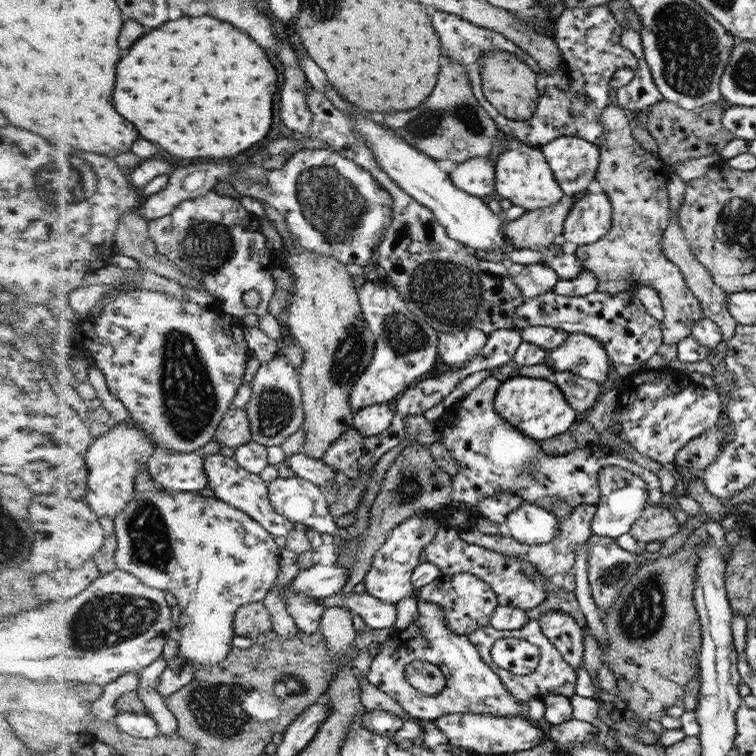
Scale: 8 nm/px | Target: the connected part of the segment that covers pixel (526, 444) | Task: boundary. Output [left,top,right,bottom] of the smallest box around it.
[428,377,662,529]

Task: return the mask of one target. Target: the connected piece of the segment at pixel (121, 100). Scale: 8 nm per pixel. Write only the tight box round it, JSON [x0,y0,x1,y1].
[116,15,280,158]

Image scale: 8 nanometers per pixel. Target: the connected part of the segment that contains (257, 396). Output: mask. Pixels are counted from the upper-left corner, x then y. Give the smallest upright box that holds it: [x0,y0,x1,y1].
[246,353,306,446]

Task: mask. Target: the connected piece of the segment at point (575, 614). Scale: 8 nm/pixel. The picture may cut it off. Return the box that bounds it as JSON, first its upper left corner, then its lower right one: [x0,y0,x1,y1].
[527,589,586,628]

